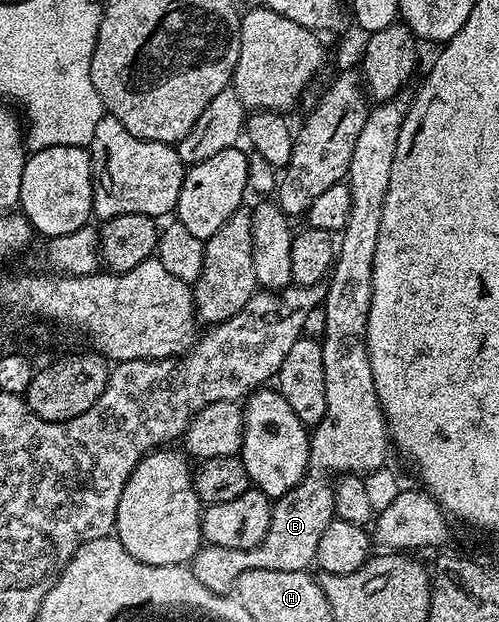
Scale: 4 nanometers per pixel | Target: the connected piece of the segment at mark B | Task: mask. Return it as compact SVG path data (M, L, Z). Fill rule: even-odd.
M401 91L396 95L388 97L386 101L374 104L367 115L367 123L363 123L363 131L359 131L359 140L355 143L355 152L351 154L351 167L349 168L349 176L347 184L351 191L351 211L344 229L339 234L339 248L335 253L335 260L332 270L327 278L325 285L325 299L323 308L327 315L327 327L325 328L324 337L320 338L321 350L323 351L323 383L325 384L325 394L327 395L327 411L323 415L320 423L312 426L311 436L309 439L309 472L305 478L299 482L291 491L287 491L287 495L276 498L273 501L273 510L271 511L271 527L267 527L267 535L263 539L263 543L259 543L250 549L232 549L231 547L215 547L214 545L205 545L200 551L193 556L191 568L195 579L199 579L199 583L203 583L208 590L215 593L229 595L236 590L239 575L243 575L243 571L299 571L306 572L316 562L317 552L319 551L319 539L323 539L323 531L327 531L327 527L335 519L335 499L333 498L333 486L335 478L338 475L364 475L382 468L386 464L385 456L391 450L391 438L389 436L389 424L385 421L385 412L381 410L379 403L379 395L375 391L375 375L371 375L371 359L367 351L367 343L365 342L365 332L367 331L367 315L371 311L371 271L373 270L373 256L375 255L375 243L379 241L379 223L383 219L383 203L387 199L387 191L391 183L391 163L395 163L395 147L399 147L399 131L403 127L403 119L407 119L407 111L409 105L413 102L413 93L409 91Z

